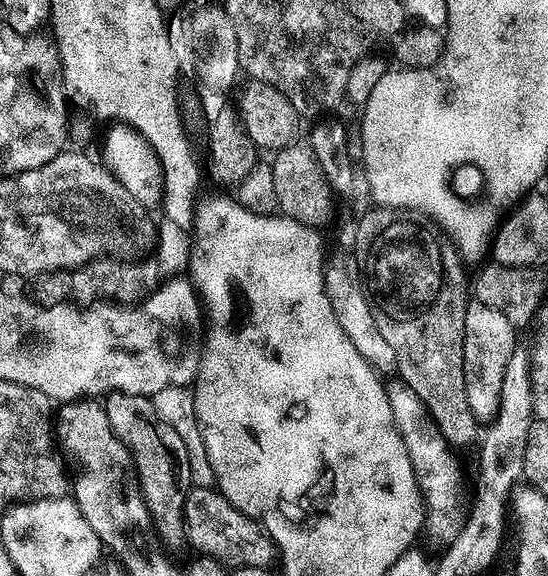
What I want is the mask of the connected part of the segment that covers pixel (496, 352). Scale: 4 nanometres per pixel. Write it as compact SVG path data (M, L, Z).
M477 300L467 305L464 316L464 388L468 388L468 404L472 404L472 412L479 423L489 423L498 414L504 376L511 369L510 361L514 358L514 334L516 327L501 312L496 312L496 308L488 308L488 304Z

